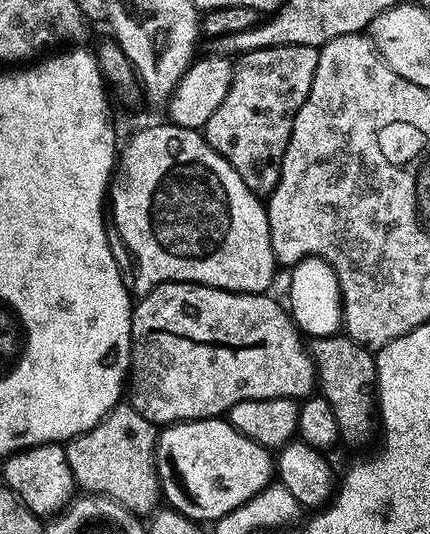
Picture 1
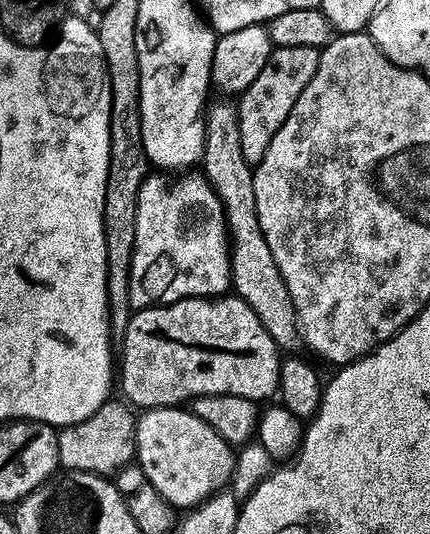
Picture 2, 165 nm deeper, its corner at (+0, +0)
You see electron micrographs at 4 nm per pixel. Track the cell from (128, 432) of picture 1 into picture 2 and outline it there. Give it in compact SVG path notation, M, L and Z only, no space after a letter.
M110 398L90 418L77 424L65 424L58 432L58 454L60 455L60 468L69 472L92 472L96 476L105 478L133 463L136 454L136 421L132 416L133 409L123 399Z

